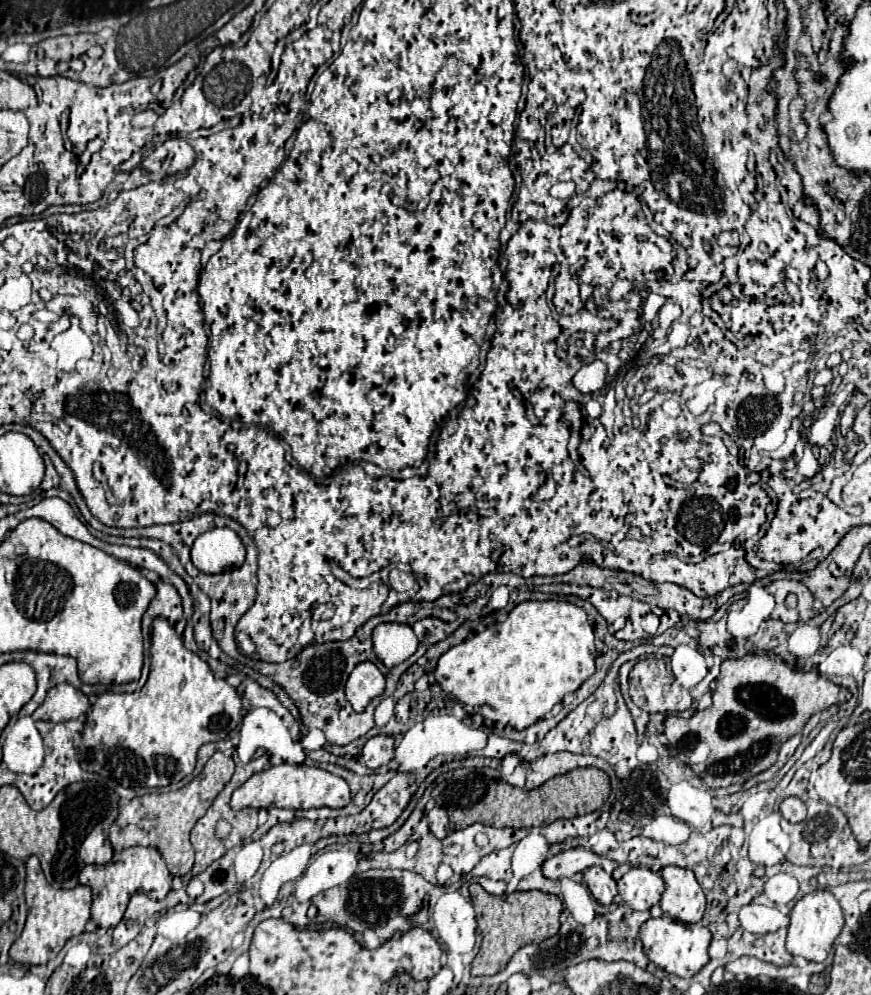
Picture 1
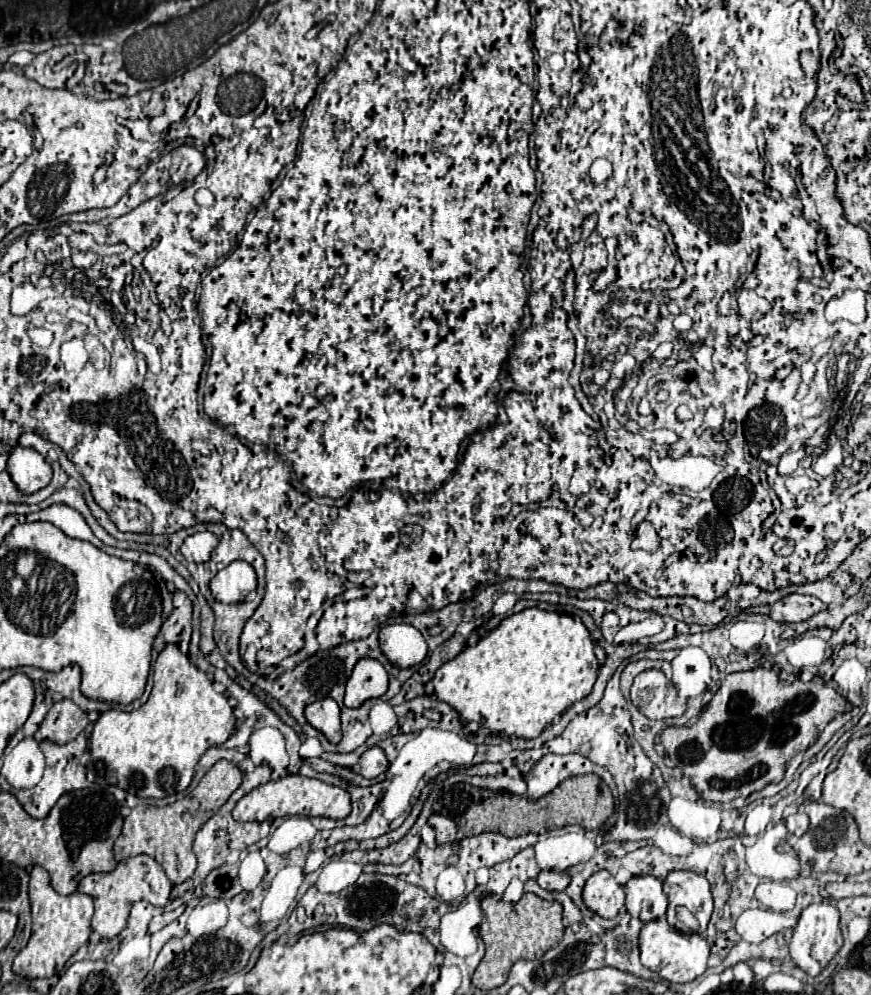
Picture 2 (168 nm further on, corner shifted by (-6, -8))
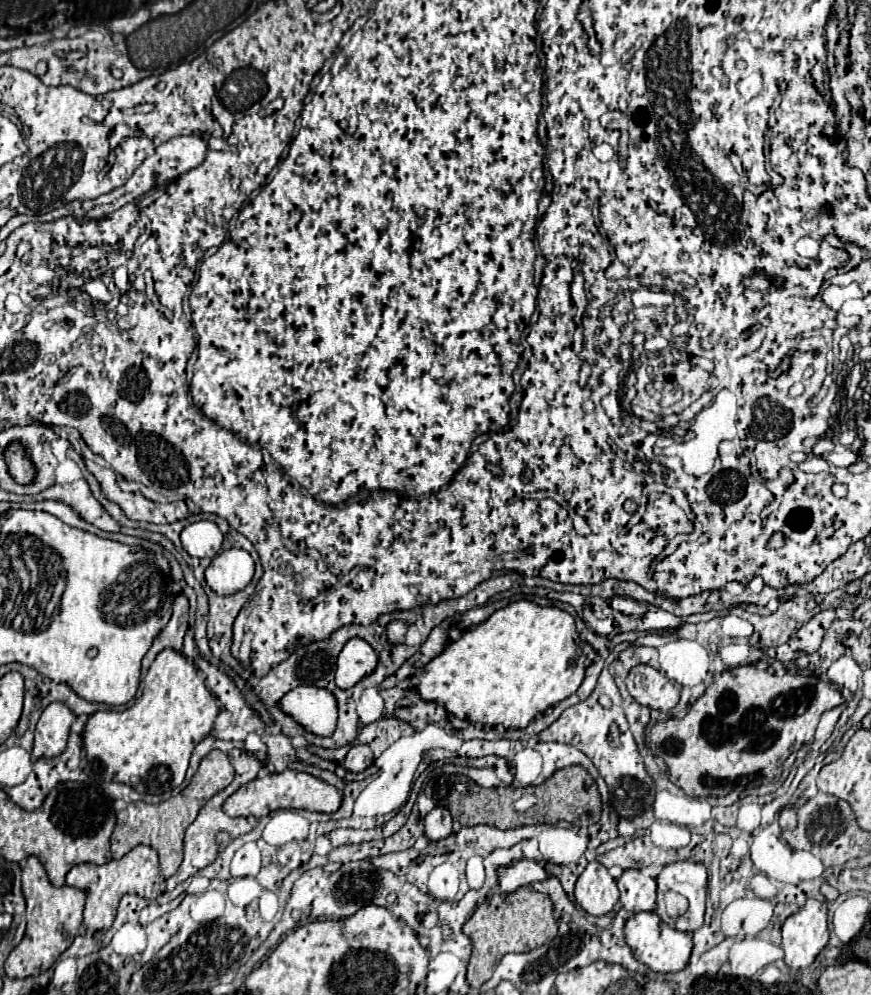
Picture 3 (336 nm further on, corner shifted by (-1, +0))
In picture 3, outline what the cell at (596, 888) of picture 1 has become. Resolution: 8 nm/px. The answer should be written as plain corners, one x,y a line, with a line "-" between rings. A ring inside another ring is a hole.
587,864
575,884
575,900
587,914
593,916
601,916
613,910
615,902
619,900
619,890
603,864

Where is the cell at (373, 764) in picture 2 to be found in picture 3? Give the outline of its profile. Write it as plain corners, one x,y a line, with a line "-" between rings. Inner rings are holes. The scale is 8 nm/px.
355,744
355,746
351,746
351,750
349,750
349,754
345,756
345,760
343,760
343,766
345,766
345,770
349,770
349,772
363,772
365,768
369,768
371,764
373,764
373,752
369,750
369,746
365,746
365,744

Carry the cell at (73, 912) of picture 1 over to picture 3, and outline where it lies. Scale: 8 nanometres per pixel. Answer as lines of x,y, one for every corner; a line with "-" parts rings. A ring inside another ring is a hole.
29,856
23,866
23,896
27,902
27,930
23,940
11,950
5,960
5,974
9,978
27,978
49,970
71,946
83,920
85,892
67,884
55,888
49,882
43,864
35,856

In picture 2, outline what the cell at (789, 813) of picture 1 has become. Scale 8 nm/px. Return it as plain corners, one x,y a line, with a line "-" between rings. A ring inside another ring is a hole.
794,812
784,822
786,822
788,832
794,834
794,836
802,836
808,830
808,824
810,824
810,820
808,820
808,816
804,812

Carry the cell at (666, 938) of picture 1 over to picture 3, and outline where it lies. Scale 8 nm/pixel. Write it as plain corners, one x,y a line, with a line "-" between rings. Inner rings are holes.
639,912
629,918
625,924
625,942
633,950
633,956
651,968
653,972
679,972
687,968
689,956
693,950
693,938
689,932
679,932
671,928
669,924
661,922
661,918
655,912

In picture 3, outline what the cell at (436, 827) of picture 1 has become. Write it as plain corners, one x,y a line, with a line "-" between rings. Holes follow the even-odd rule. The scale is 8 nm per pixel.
435,806
425,818
423,818
423,824
425,824
425,836
431,840
431,842
437,842
437,840
443,840
451,834
451,814
447,808
443,806

